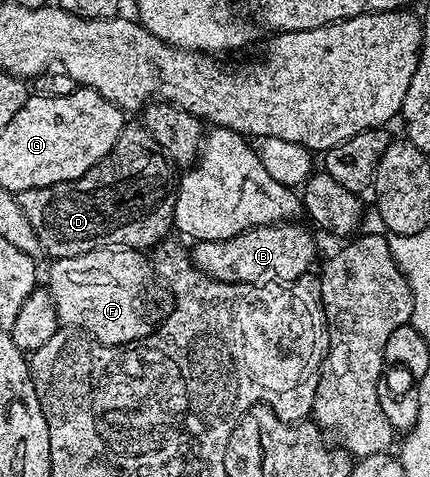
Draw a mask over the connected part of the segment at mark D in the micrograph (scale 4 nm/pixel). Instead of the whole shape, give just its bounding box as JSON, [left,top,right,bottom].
[17,125,177,259]

